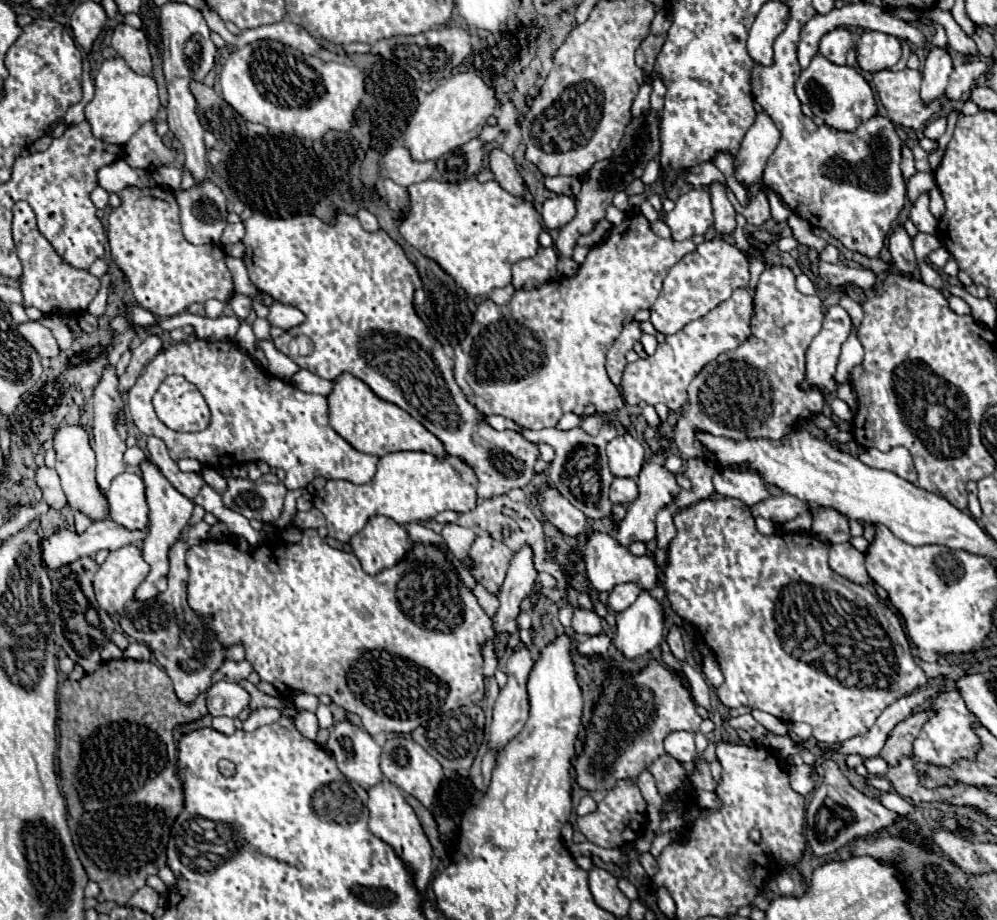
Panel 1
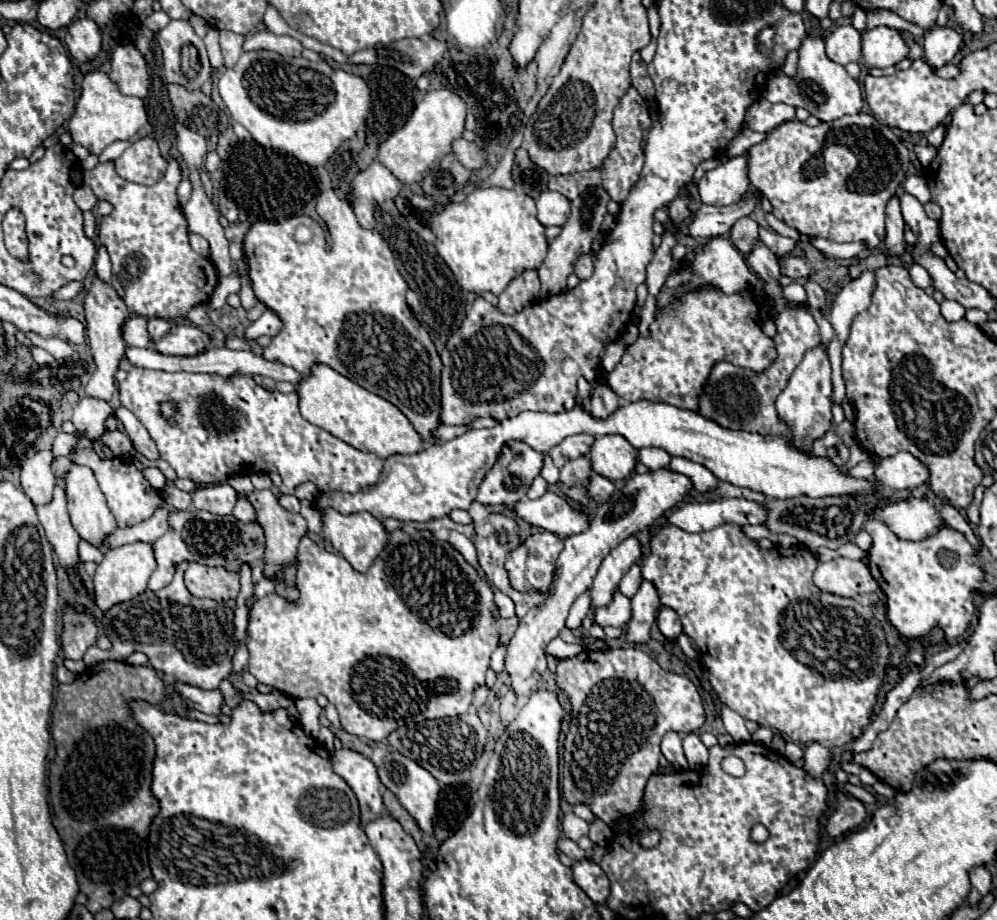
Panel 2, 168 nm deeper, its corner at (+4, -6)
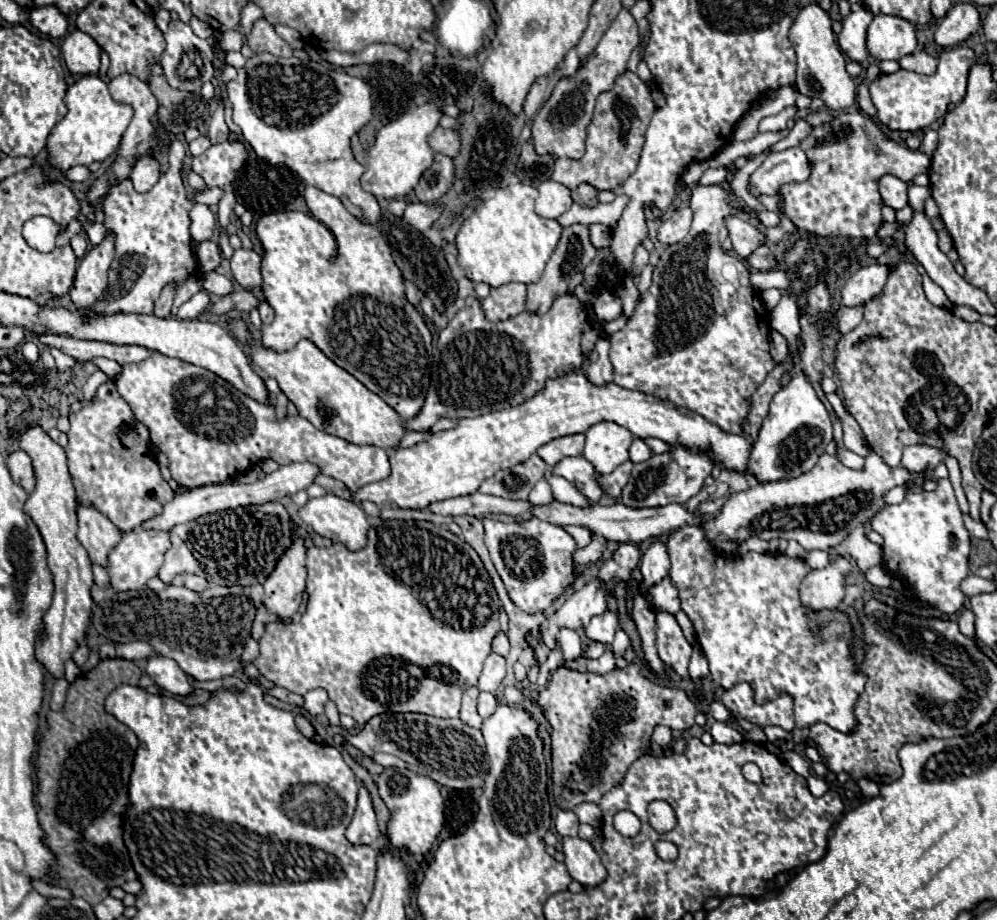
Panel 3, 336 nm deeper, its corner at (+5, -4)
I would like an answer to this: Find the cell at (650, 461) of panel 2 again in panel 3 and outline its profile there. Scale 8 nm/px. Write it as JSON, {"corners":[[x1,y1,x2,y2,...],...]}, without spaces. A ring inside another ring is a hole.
{"corners":[[635,438,635,440,633,440,633,444,631,444,631,448,629,448,629,460,631,460,631,462,643,462,643,460,647,460,651,454,653,454,651,448,649,448,641,438]]}

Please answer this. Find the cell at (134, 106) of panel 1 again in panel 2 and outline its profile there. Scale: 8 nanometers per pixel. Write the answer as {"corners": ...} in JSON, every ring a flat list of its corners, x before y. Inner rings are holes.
{"corners":[[94,70,84,76,82,94,68,122,68,134,72,136,74,144,84,146,88,152,98,156,114,140,132,140,144,124,146,124,146,110,140,98,120,94,118,86,114,86,114,82,106,72]]}

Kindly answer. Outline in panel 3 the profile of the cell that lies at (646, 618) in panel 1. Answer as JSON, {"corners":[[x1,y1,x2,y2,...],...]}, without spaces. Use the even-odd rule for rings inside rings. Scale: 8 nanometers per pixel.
{"corners":[[655,540,649,550,641,558,641,574,643,574,643,584,653,588,653,584,659,584,667,574,669,574,669,556,663,540]]}

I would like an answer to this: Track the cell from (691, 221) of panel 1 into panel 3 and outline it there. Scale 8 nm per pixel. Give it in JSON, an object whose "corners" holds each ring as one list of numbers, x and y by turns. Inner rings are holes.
{"corners":[[695,162,695,164,691,164,687,170,685,170,685,174,681,176,681,182,685,184,685,188,693,188,697,182,699,182,699,178,703,176,703,172,709,168,709,164,707,162]]}

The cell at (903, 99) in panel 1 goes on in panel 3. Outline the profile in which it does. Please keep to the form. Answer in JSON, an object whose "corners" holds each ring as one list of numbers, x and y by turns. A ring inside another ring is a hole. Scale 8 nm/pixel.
{"corners":[[957,46,943,50,939,56,939,68,933,76,923,76,909,70,899,70,895,74,879,74,869,84,869,94,873,106,877,108,877,118,891,130,921,130,931,126,937,118,945,116,951,104,959,104,967,90,967,76,979,56,967,46]]}

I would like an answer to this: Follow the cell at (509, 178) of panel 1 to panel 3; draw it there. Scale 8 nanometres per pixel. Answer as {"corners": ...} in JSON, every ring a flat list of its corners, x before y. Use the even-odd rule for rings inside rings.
{"corners":[[437,128,431,136,429,136,429,146,435,152,447,154,451,158,457,156,457,152,461,152,461,136,457,136,455,130,445,130,445,128]]}

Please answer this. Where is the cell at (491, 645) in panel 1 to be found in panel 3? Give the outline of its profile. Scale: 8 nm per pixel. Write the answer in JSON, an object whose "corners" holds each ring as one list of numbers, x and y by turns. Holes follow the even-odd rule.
{"corners":[[469,688,463,696,463,708,461,708,461,714,459,718,475,728,479,728,483,724,483,718,477,714,477,696,479,696,479,690,477,688]]}

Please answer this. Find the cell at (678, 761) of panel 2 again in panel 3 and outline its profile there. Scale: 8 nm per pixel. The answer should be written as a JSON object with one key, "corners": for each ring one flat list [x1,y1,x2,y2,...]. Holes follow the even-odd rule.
{"corners":[[657,726,657,728,655,728,655,732,653,732,653,742,657,742,663,750,665,750,665,748,669,748,669,746,671,746,671,742,673,742,671,728,667,728,667,726]]}

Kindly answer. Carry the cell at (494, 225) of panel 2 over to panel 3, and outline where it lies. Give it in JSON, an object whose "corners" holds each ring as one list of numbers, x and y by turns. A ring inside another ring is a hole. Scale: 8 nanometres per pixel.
{"corners":[[517,182,499,188,495,196,479,202,473,214,463,220,463,226,455,236,457,264,471,282,485,282,491,288,499,288,509,282,529,284,541,278,563,228,555,220,535,214,535,198,535,188]]}

